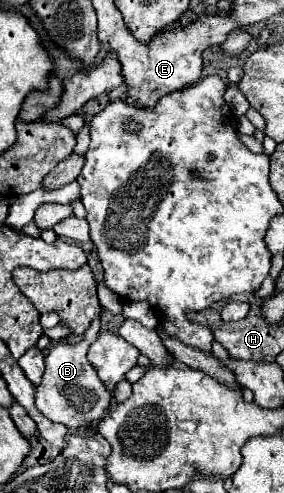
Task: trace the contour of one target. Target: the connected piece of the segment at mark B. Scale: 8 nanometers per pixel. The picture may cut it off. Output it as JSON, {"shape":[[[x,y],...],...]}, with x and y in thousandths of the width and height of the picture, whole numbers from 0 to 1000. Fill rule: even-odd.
{"shape":[[[352,641],[310,665],[289,694],[275,698],[204,694],[183,702],[176,718],[162,722],[162,755],[148,763],[141,783],[127,787],[127,828],[169,852],[211,856],[239,868],[282,868],[282,864],[359,852],[366,840],[380,836],[394,799],[380,787],[366,787],[366,775],[345,767],[338,751],[324,751],[324,738],[303,726],[317,698],[345,686],[345,669],[352,669],[345,661],[352,661]]]}

